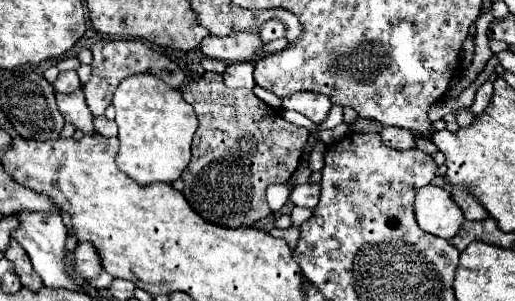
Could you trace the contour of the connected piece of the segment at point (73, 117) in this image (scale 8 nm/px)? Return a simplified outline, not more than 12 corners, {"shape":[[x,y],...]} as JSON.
{"shape":[[83,90],[59,94],[63,118],[93,136],[93,116]]}

